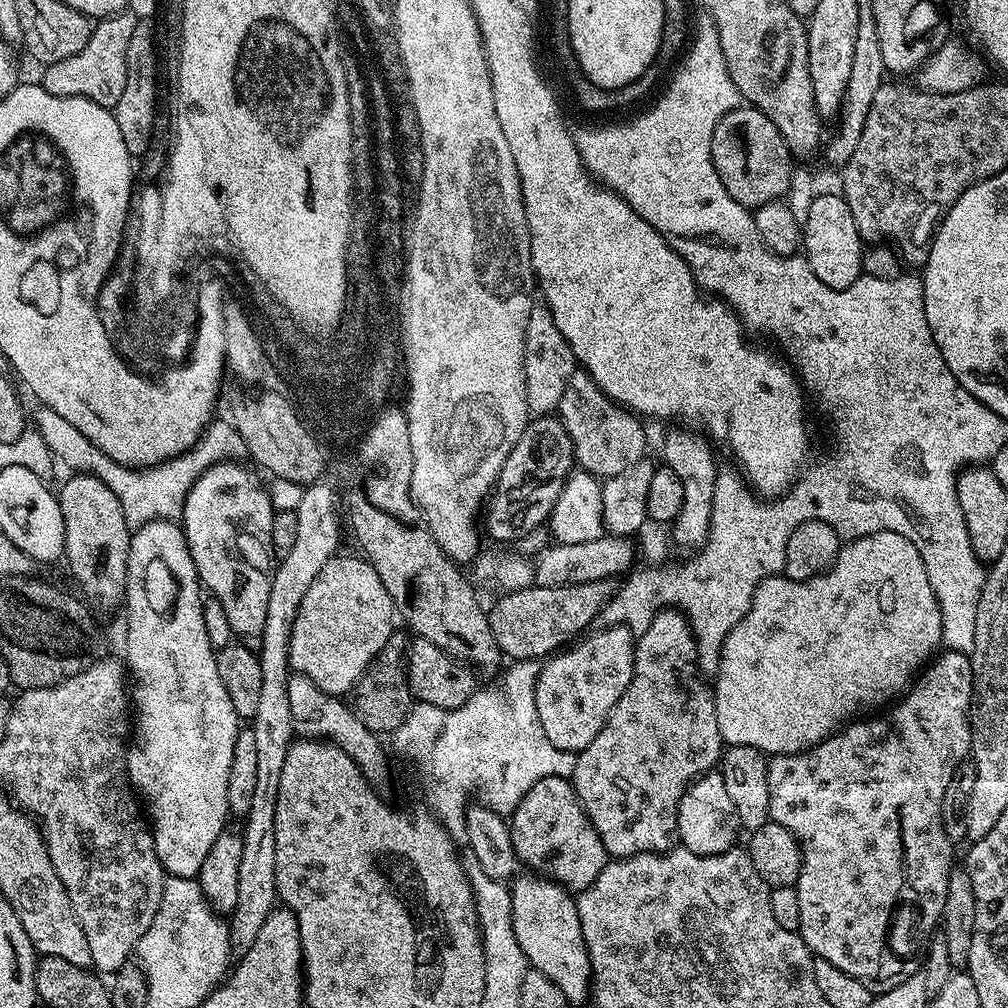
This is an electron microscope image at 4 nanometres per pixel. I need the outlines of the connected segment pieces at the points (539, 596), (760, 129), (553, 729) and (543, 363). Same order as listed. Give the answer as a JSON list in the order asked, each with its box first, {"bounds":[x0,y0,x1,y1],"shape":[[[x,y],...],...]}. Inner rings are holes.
[{"bounds":[488,579,615,660],"shape":[[[611,579],[566,587],[532,585],[517,592],[505,592],[488,612],[490,630],[505,657],[512,660],[540,660],[581,635],[586,630],[584,628],[603,613],[615,589],[615,581]]]},{"bounds":[712,106,794,210],"shape":[[[737,106],[732,112],[726,113],[714,126],[714,138],[712,139],[712,161],[718,170],[718,178],[722,178],[722,186],[743,207],[749,210],[761,208],[763,204],[769,204],[771,200],[778,200],[788,195],[788,187],[791,184],[791,176],[794,169],[794,157],[792,151],[786,146],[782,134],[778,134],[778,126],[766,118],[757,108],[751,106]]]},{"bounds":[534,626,636,754],"shape":[[[604,626],[601,629],[601,632],[585,635],[545,659],[538,674],[534,690],[538,722],[542,722],[549,744],[558,746],[558,750],[563,752],[578,754],[598,738],[598,730],[606,726],[614,702],[622,698],[634,674],[636,646],[633,632],[623,626]]]},{"bounds":[524,306,578,417],"shape":[[[533,306],[530,310],[530,322],[526,322],[526,342],[524,343],[524,373],[526,374],[526,402],[528,411],[533,417],[555,413],[562,402],[562,394],[566,394],[566,382],[578,371],[578,365],[566,338],[562,338],[562,330],[554,326],[554,318],[547,306]]]}]

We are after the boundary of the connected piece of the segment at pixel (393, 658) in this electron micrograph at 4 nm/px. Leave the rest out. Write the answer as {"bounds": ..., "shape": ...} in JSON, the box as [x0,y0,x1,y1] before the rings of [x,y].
{"bounds":[352,628,414,736],"shape":[[[398,628],[392,632],[390,638],[386,640],[386,646],[375,657],[352,691],[354,711],[359,721],[379,736],[386,735],[386,732],[395,733],[414,703],[414,697],[408,686],[406,665],[407,652],[412,640],[409,633],[405,629],[402,630]]]}

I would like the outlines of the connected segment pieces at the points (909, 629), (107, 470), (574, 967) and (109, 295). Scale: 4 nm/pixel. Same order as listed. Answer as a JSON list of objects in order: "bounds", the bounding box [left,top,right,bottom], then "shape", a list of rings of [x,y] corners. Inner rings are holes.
[{"bounds":[712,532,942,757],"shape":[[[875,532],[849,540],[841,547],[835,562],[828,567],[827,572],[809,580],[789,580],[783,574],[767,576],[756,587],[750,610],[740,619],[738,626],[734,626],[730,634],[726,634],[720,647],[720,661],[712,688],[714,710],[718,710],[720,739],[728,746],[754,746],[769,757],[798,754],[813,748],[815,744],[821,744],[826,737],[839,732],[857,714],[863,713],[860,712],[863,708],[880,710],[891,705],[913,683],[917,673],[933,659],[934,653],[941,647],[941,634],[942,616],[934,598],[934,590],[930,590],[930,578],[926,578],[926,566],[922,566],[922,558],[918,550],[914,550],[914,542],[910,542],[910,538],[902,538],[902,534]]]},{"bounds":[32,405,247,530],"shape":[[[39,405],[37,411],[32,414],[33,425],[40,431],[53,457],[62,465],[62,463],[70,468],[76,474],[89,475],[98,478],[109,486],[114,496],[121,503],[123,517],[126,520],[126,526],[130,530],[135,530],[146,526],[152,520],[166,520],[176,518],[184,511],[184,503],[186,502],[186,494],[194,486],[194,482],[198,482],[198,478],[202,478],[202,474],[206,474],[206,470],[210,470],[215,464],[232,462],[243,459],[247,452],[245,450],[245,442],[242,441],[242,434],[238,434],[238,430],[234,426],[230,426],[230,422],[216,418],[204,430],[203,436],[192,447],[189,452],[182,453],[181,456],[174,457],[173,460],[163,460],[161,464],[156,464],[152,468],[130,468],[124,467],[121,463],[114,462],[108,455],[102,453],[102,450],[94,446],[84,434],[79,433],[77,429],[62,414],[57,414],[54,410],[50,410],[44,405]]]},{"bounds":[510,874,592,1006],"shape":[[[539,874],[517,875],[511,881],[510,889],[513,900],[513,930],[518,945],[522,948],[525,958],[535,971],[546,974],[562,994],[566,994],[569,1005],[576,1006],[589,999],[592,990],[592,967],[590,954],[586,950],[586,942],[582,938],[582,922],[578,922],[578,910],[573,893],[555,880]]]},{"bounds":[98,256,200,374],"shape":[[[117,256],[112,271],[108,273],[107,280],[100,288],[98,307],[103,329],[117,352],[133,369],[152,374],[155,368],[163,369],[173,362],[183,361],[192,350],[192,340],[196,336],[196,324],[199,320],[197,298],[200,280],[196,275],[200,270],[197,265],[189,269],[178,266],[176,272],[172,272],[168,292],[160,296],[148,296],[140,290],[140,266],[142,258]],[[153,317],[165,320],[161,322],[160,329],[150,332],[149,326]]]}]

